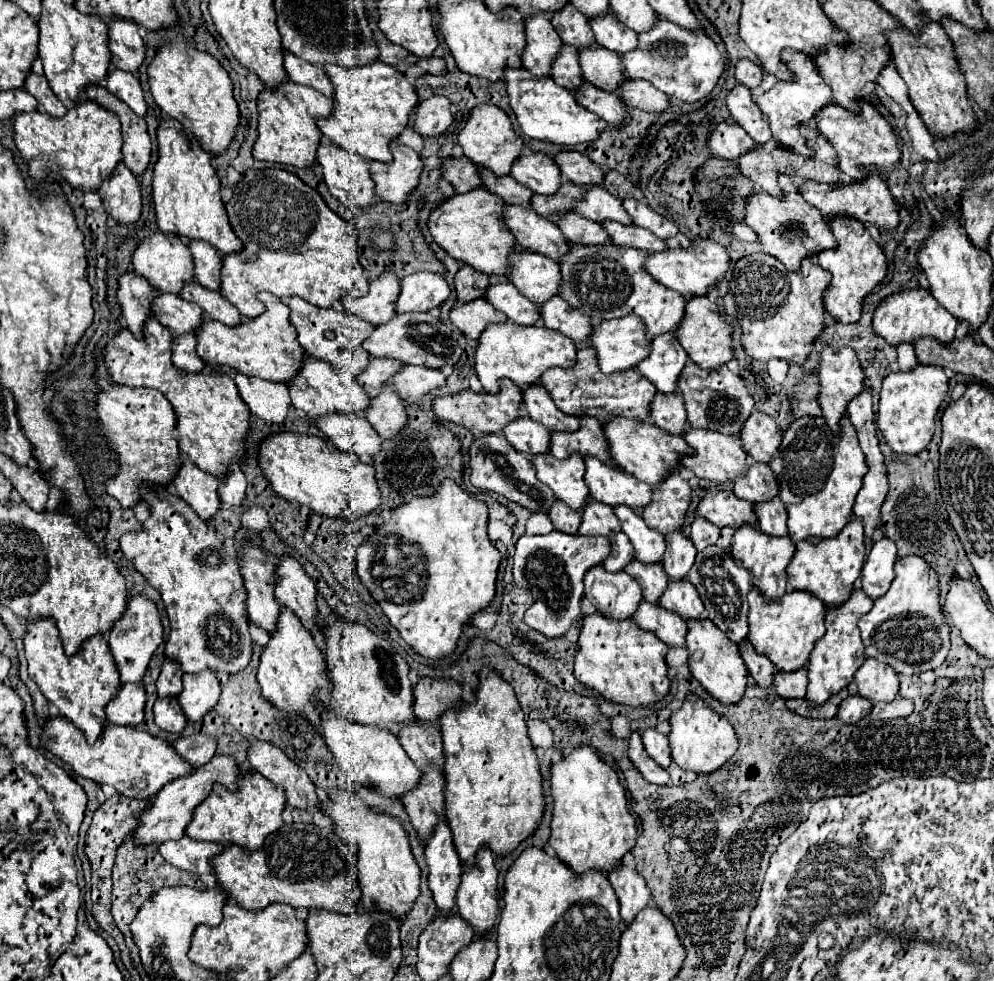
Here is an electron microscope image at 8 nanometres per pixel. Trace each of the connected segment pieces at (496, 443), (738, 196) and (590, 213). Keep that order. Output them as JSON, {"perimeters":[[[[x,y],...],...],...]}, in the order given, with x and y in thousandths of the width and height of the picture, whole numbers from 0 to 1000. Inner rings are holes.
{"perimeters":[[[[488,442],[484,446],[478,446],[472,459],[472,473],[474,473],[474,493],[480,499],[500,502],[510,510],[520,512],[524,518],[532,522],[552,524],[552,518],[560,510],[556,506],[556,499],[550,497],[544,489],[540,489],[534,467],[526,461],[520,461],[504,442]]],[[[715,161],[699,177],[699,196],[703,206],[713,208],[713,210],[707,210],[707,218],[717,222],[719,226],[725,228],[727,234],[731,234],[727,224],[733,224],[733,226],[749,224],[749,204],[758,198],[758,186],[754,186],[754,181],[745,177],[745,173],[741,171],[741,165]]],[[[593,190],[591,192],[591,202],[580,208],[578,212],[585,220],[597,224],[597,226],[609,226],[609,224],[619,224],[629,230],[635,228],[635,220],[629,216],[627,208],[623,202],[615,200],[609,196],[607,190]]]]}

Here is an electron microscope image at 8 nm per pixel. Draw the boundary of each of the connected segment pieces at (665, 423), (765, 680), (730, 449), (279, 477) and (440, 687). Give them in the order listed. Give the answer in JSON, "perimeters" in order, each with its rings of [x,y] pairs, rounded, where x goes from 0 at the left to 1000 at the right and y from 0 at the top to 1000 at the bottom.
{"perimeters":[[[[661,400],[655,412],[655,430],[673,442],[685,444],[693,434],[685,402],[673,404],[673,402]]],[[[747,652],[743,656],[743,665],[749,673],[749,679],[756,687],[756,691],[762,695],[762,699],[776,699],[778,697],[778,687],[780,687],[780,679],[778,675],[774,675],[768,667],[762,667],[760,661],[754,656],[754,652]]],[[[693,436],[689,442],[687,442],[689,451],[701,459],[699,465],[689,465],[685,469],[685,473],[689,477],[693,477],[699,485],[703,487],[709,487],[709,489],[717,489],[721,493],[727,493],[727,491],[737,491],[741,489],[745,483],[749,485],[749,481],[754,479],[752,475],[752,461],[745,453],[745,446],[743,444],[729,444],[729,442],[723,442],[723,440],[713,440],[713,438],[699,438],[699,436]]],[[[281,440],[265,449],[261,457],[261,475],[265,477],[273,497],[285,506],[291,512],[299,512],[303,516],[313,518],[317,524],[327,528],[347,528],[347,530],[359,530],[363,526],[369,526],[383,514],[383,499],[377,491],[377,477],[373,473],[365,473],[359,465],[351,461],[343,461],[339,455],[331,455],[321,444],[309,444],[309,442],[297,442],[297,440]]],[[[422,691],[418,699],[415,724],[420,734],[428,738],[440,736],[450,724],[462,722],[464,716],[464,699],[458,693]]]]}

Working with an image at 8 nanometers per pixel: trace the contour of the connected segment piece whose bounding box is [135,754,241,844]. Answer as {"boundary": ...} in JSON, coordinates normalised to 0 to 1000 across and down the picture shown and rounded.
{"boundary":[[[220,769],[214,771],[214,775],[210,775],[206,781],[202,781],[200,785],[194,785],[190,791],[186,793],[178,793],[174,797],[170,797],[168,801],[162,803],[162,807],[158,809],[158,813],[154,815],[152,824],[148,824],[136,844],[136,858],[138,860],[162,860],[172,856],[174,852],[184,852],[186,850],[186,840],[190,840],[194,826],[212,809],[214,799],[220,797],[226,803],[230,803],[232,807],[238,807],[238,797],[240,797],[242,785],[236,777],[234,771],[228,769]]]}

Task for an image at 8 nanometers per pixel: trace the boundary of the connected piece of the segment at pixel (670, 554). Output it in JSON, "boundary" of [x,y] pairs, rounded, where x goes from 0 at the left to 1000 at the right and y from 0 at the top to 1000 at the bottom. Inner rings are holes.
{"boundary":[[[685,542],[671,544],[669,552],[671,552],[671,561],[667,567],[667,579],[673,591],[685,591],[691,587],[693,579],[697,577],[701,561],[695,555],[695,550]]]}

